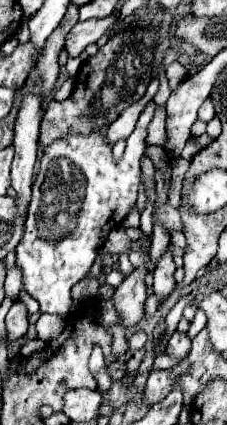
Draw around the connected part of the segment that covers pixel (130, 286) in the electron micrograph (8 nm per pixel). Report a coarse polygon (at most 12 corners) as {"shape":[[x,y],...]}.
{"shape":[[138,267],[114,291],[120,325],[144,319],[146,269]]}

